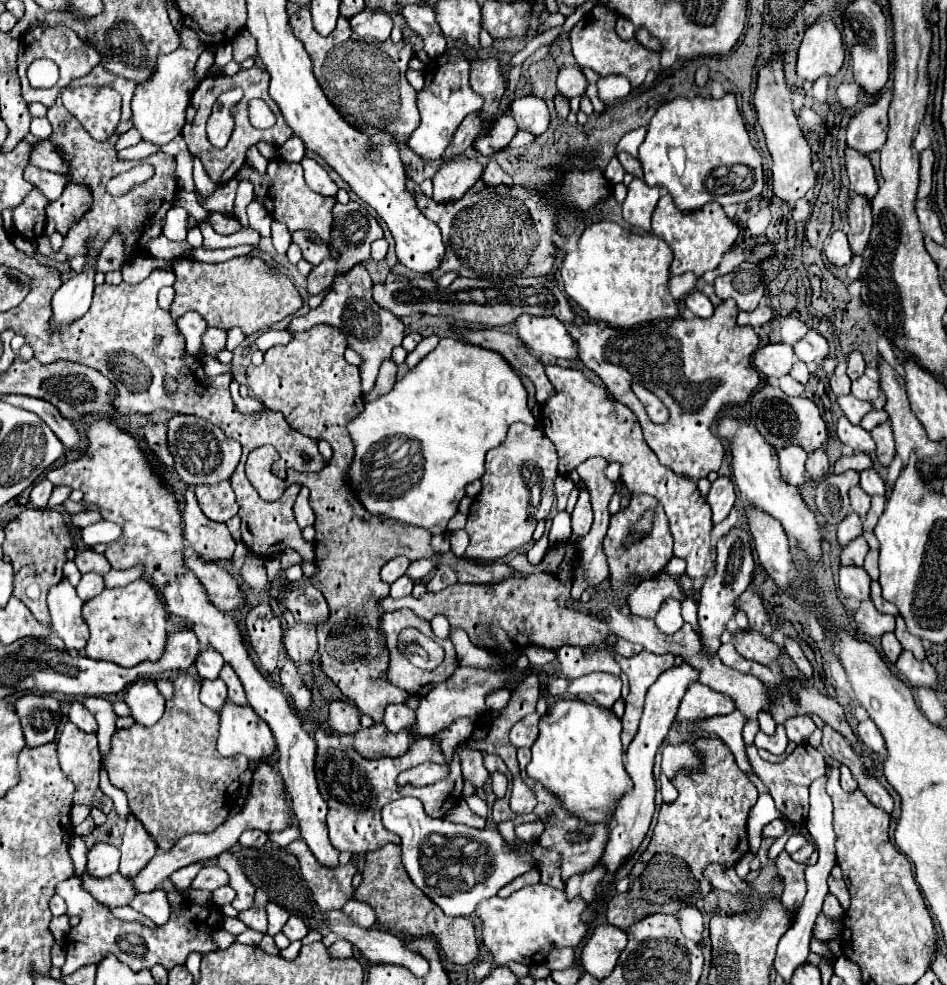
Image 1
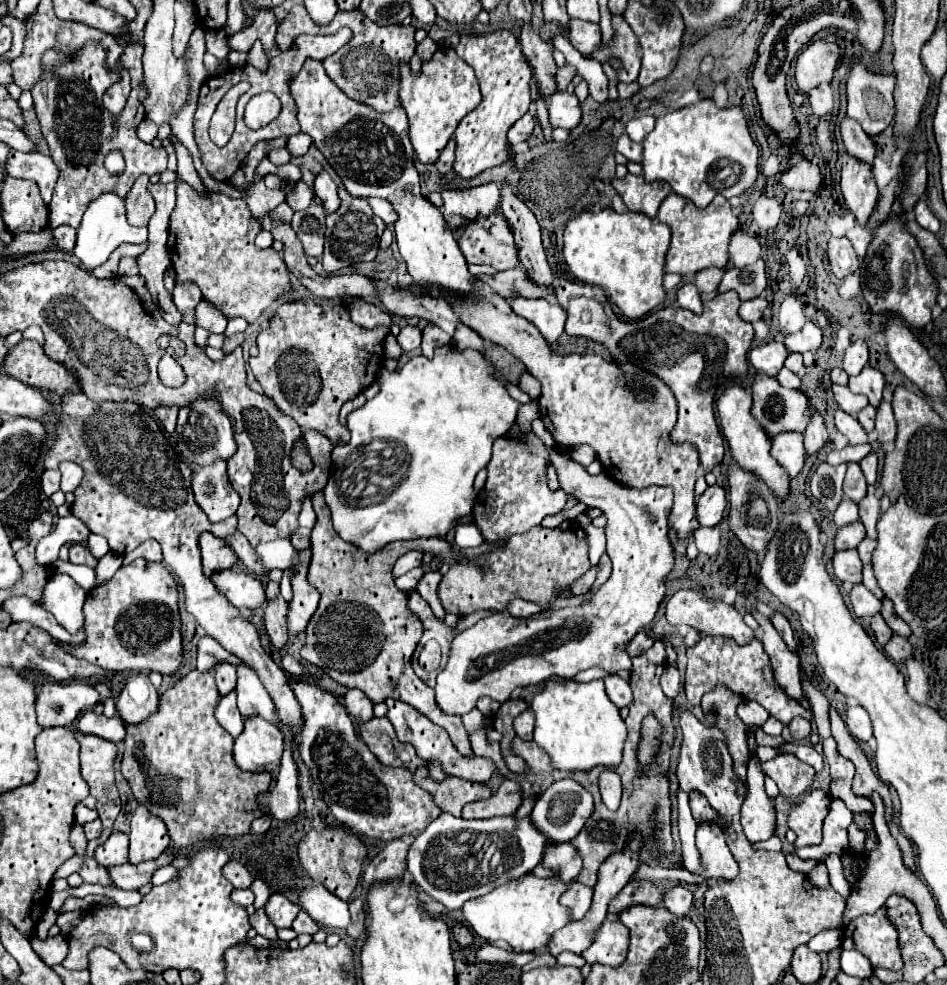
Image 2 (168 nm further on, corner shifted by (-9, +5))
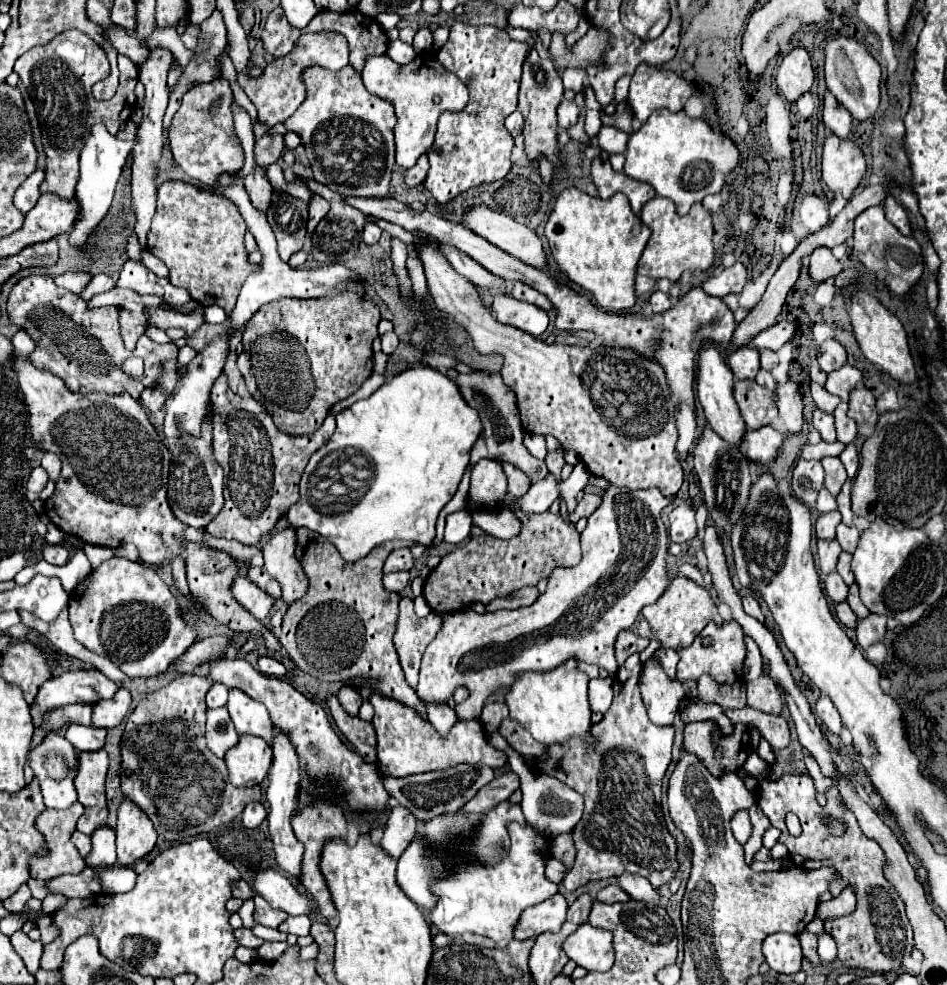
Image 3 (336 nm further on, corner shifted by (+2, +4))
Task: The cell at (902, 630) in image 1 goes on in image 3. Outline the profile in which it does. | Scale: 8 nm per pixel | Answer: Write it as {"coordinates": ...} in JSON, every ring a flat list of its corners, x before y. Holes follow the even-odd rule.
{"coordinates":[[851,585,849,587,849,595,847,595,847,603,851,605,851,609,857,613,859,619,865,619,865,615,871,615,867,611,867,607,861,603,861,597,859,597,859,587,857,585]]}

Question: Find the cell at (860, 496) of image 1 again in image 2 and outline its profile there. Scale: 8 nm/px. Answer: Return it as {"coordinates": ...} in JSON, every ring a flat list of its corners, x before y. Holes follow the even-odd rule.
{"coordinates":[[850,462,848,464,842,490,844,490,844,496,848,496,854,502,860,502,864,498,866,480,864,480,864,474,862,474,862,470,860,470,860,466,856,462]]}

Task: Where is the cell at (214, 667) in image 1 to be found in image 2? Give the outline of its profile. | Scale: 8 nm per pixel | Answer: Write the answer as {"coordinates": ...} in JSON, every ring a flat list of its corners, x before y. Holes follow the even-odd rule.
{"coordinates":[[224,664,224,666,216,666,216,684,220,690,220,696,230,694,236,688,236,668]]}

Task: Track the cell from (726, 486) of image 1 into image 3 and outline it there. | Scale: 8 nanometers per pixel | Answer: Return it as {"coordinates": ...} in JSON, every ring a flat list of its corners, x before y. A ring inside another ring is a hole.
{"coordinates":[[679,505,671,511,671,541,685,543,687,539,693,539,697,535,697,519,695,519,695,507,693,505]]}

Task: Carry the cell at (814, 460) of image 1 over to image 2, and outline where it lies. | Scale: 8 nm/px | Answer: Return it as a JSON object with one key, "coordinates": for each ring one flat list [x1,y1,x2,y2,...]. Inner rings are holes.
{"coordinates":[[812,410,812,418,802,436,804,436,804,448,808,454,820,452,824,448,824,444,828,442,828,432,826,432,824,420,818,410]]}

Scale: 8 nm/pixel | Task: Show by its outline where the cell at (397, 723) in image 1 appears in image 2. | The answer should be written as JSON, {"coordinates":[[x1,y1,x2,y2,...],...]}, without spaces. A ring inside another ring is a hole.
{"coordinates":[[388,698,386,706,388,706,386,716,394,726,398,740,404,742,404,744,412,744,414,750,416,750,416,756,420,756,426,762,438,762,448,776,458,776,458,778,466,778,466,780,474,780,474,782,488,782,490,780,492,772,496,770,492,760,476,758,476,756,462,756,452,746,452,740,448,738,448,734,444,734,444,730,440,730,434,722,430,722,416,708,412,708,412,706,408,706,408,704,400,702,400,700,394,700,394,698]]}

